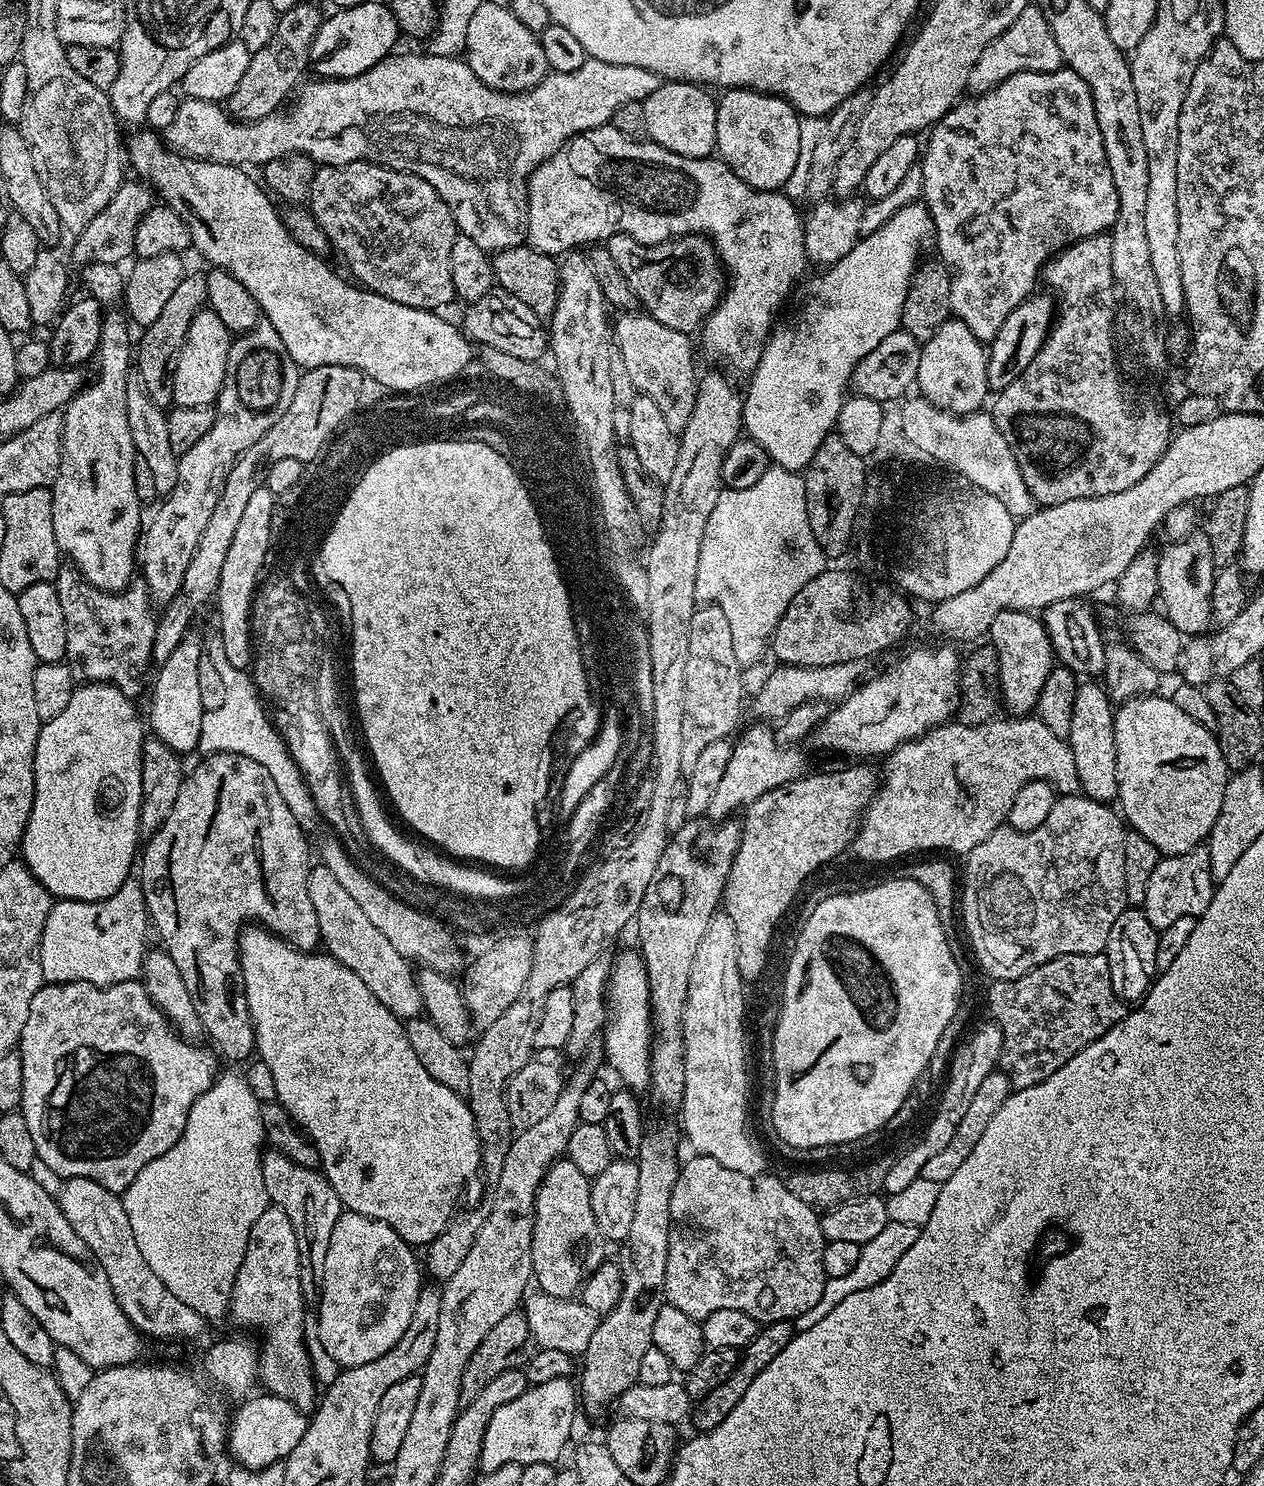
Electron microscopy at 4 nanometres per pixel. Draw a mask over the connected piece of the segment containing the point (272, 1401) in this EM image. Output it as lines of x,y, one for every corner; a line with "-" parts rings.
260,1394
257,1400
248,1398
231,1417
227,1437
227,1451
242,1468
268,1468
280,1464
298,1446
302,1434
308,1429
305,1413
290,1402
271,1394

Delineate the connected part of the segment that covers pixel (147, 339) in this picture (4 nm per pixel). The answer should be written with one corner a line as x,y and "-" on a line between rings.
189,271
182,282
178,282
173,296
166,301
162,314
158,314
158,318
154,318
154,322
143,329
144,337
141,338
140,345
135,345
134,370
139,374
148,397
162,409
167,409
173,403
172,376
176,372
180,351
186,342
190,322
207,303
206,275

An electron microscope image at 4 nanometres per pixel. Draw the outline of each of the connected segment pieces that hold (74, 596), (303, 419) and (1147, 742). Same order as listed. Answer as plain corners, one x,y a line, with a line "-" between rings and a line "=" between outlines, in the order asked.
61,567
54,581
58,590
58,602
64,600
62,614
66,617
66,663
77,682
107,682
120,688
125,696
136,698
140,692
140,679
144,667
152,660
152,647
156,637
158,616
152,613
154,601
145,588
143,579
133,579
123,592
103,592
88,583
75,567
=
333,364
307,369
303,375
297,379
292,389
286,414
282,414
282,418
278,418
278,422
274,422
274,426
270,426
270,430
266,430
266,434
262,434
262,438
258,438
258,442
250,446
250,450
237,458
234,470
230,470
226,478
226,486
222,486
218,506
214,506
210,522
206,522
206,528
238,530
238,522
250,503
250,497
254,495
254,490
258,490
265,483
270,468
279,459
294,458
309,462
321,451
320,456
329,441
337,435
336,427
341,423
340,428
348,420
347,416
355,410
356,403
360,400
360,387
366,384
360,369
=
1160,694
1138,696
1134,700
1123,701
1115,709
1112,733
1116,743
1116,781
1118,782
1116,800
1118,801
1118,808
1122,813
1123,819
1135,831
1141,832
1150,842
1154,842
1154,846
1164,856
1177,856
1191,848
1201,847
1207,841
1209,834
1212,832
1214,822
1222,810
1222,794
1228,785
1230,771
1226,762
1223,761
1222,750
1219,749
1219,742
1215,735
1209,729
1203,728
1198,722
1194,722
1194,718
1190,718
1190,714
1186,714
1176,705
1175,699
1168,698
1168,700
1163,700
1162,697
1163,695

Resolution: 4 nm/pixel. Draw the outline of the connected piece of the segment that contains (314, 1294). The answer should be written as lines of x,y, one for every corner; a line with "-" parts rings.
265,1151
261,1168
262,1182
266,1186
269,1201
281,1208
286,1218
290,1218
290,1226
294,1226
294,1238
298,1238
300,1285
305,1305
319,1305
320,1291
324,1285
326,1250
330,1250
330,1234
334,1234
334,1226
342,1211
338,1194
316,1168
295,1164
278,1151

